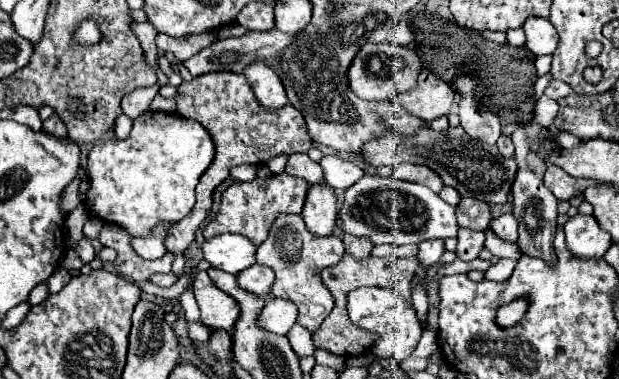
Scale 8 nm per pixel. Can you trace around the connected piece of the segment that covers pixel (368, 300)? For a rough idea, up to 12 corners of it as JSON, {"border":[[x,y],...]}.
{"border":[[386,288],[348,294],[348,318],[376,332],[376,358],[404,360],[420,340],[410,300]]}

